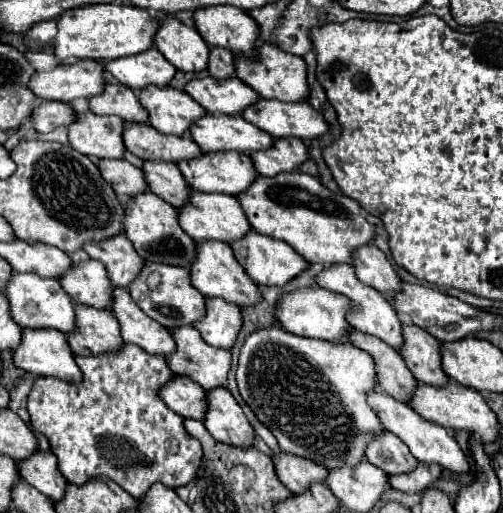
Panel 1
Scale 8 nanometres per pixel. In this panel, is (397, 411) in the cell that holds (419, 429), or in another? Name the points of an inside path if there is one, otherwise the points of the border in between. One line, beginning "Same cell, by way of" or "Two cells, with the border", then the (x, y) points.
Same cell, by way of (408, 418)

